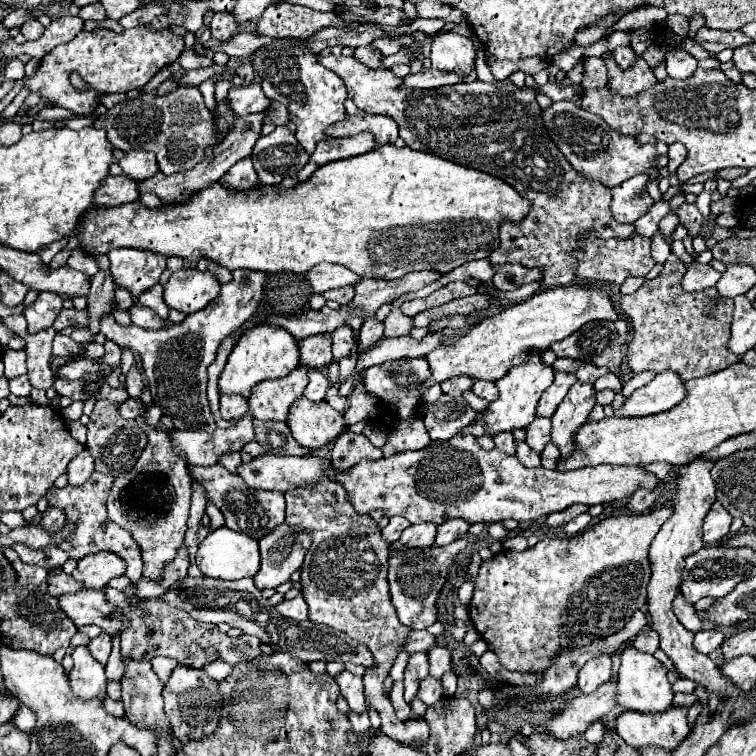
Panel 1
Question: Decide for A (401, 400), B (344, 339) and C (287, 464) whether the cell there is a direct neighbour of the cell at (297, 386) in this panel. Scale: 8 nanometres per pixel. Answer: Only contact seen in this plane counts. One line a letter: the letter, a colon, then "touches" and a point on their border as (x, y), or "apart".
A: apart
B: apart
C: apart

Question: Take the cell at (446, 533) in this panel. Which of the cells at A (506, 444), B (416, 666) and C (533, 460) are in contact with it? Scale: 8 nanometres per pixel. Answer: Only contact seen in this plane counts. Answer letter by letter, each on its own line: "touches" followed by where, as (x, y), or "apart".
A: apart
B: apart
C: apart

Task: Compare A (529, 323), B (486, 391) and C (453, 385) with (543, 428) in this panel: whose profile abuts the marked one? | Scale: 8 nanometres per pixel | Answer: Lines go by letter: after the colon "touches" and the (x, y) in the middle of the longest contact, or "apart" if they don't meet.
A: apart
B: apart
C: apart

